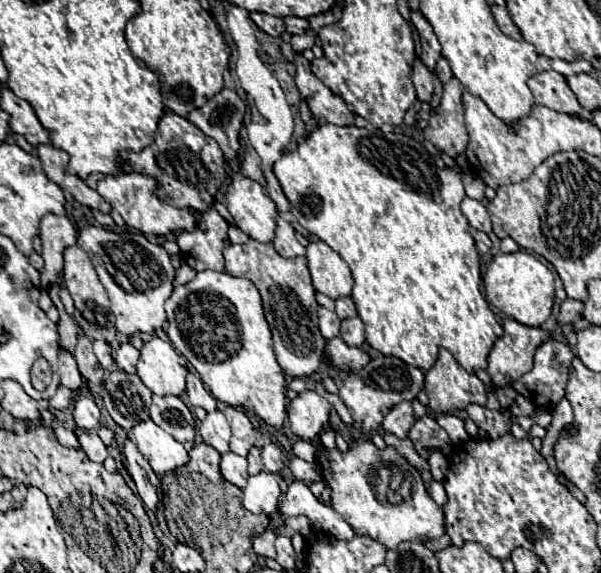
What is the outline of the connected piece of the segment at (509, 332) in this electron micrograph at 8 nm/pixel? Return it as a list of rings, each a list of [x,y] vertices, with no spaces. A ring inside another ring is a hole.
[[[505,319],[503,331],[503,337],[495,341],[487,357],[487,373],[495,387],[513,385],[513,381],[533,369],[533,353],[547,339],[543,329],[521,325],[515,319]]]

